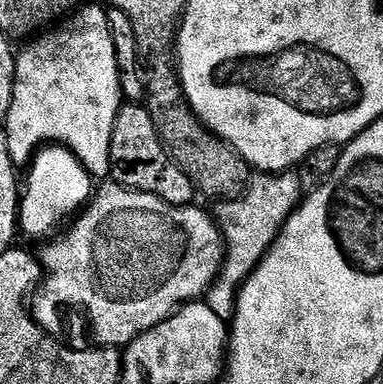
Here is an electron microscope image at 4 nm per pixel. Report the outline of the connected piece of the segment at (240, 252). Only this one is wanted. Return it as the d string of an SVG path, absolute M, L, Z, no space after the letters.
M296 172L266 173L257 175L249 182L249 190L234 201L220 202L216 207L215 220L225 239L225 264L207 294L207 303L219 319L232 322L237 314L237 297L245 280L253 274L255 267L280 235L281 228L303 200L301 181Z

